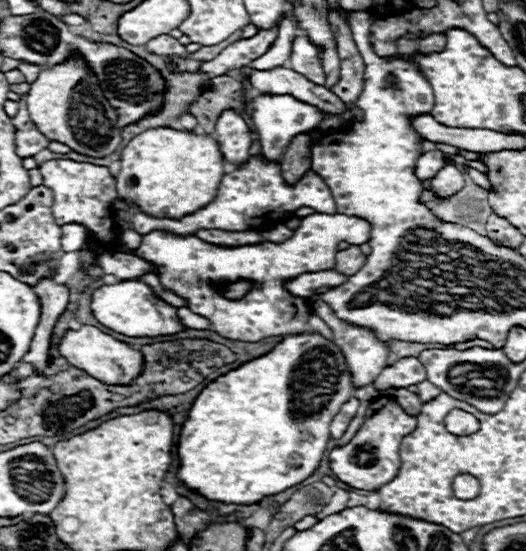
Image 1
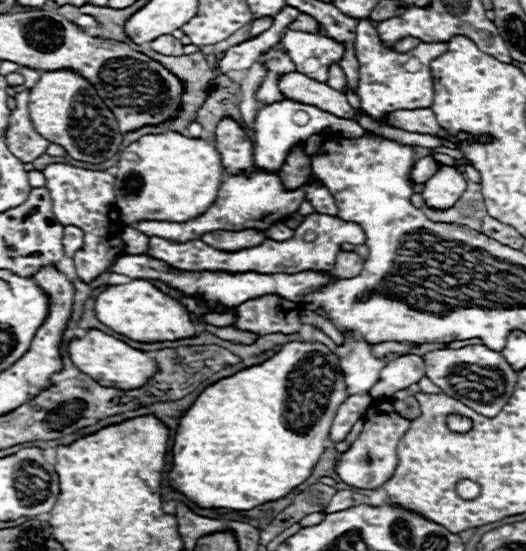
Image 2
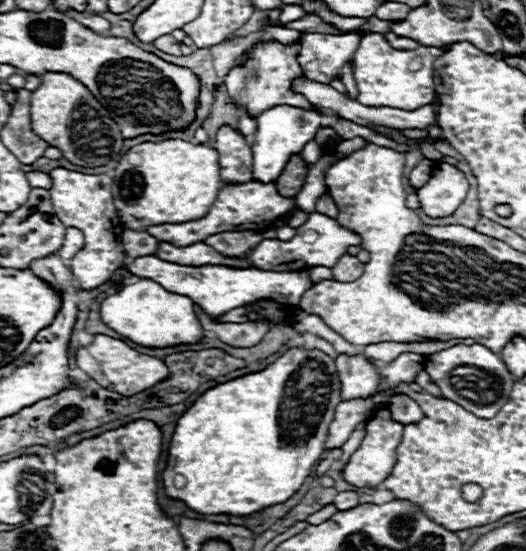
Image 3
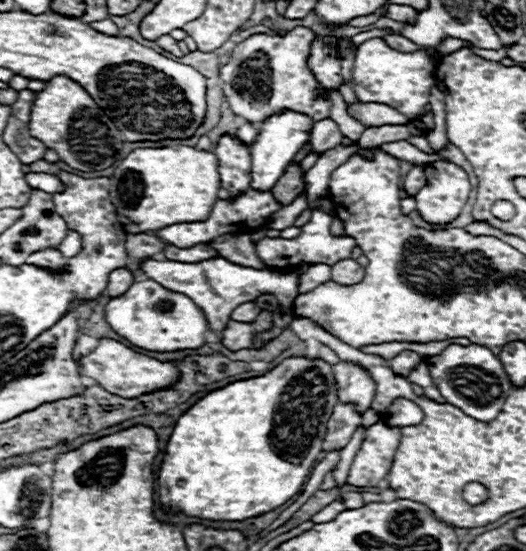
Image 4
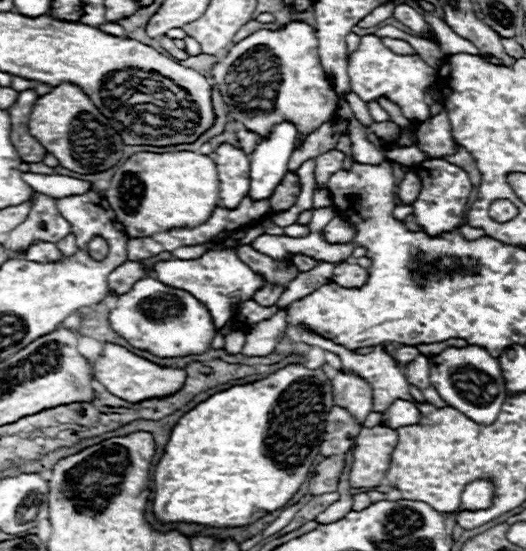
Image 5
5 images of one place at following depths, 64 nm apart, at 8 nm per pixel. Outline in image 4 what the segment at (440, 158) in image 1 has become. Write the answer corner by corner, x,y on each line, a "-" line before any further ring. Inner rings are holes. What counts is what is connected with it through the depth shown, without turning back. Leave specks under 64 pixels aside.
414,166
414,168
406,174
402,188
404,188
406,196
416,196
416,192
418,192
424,184
426,184
426,178
424,178
424,168
422,168
422,166

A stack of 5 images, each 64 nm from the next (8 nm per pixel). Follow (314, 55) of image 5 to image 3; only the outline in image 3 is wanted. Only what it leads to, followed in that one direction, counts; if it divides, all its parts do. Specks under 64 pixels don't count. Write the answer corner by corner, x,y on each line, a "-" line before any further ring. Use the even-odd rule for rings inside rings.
258,40
250,46
248,58
242,64
236,64
228,70
228,74
224,76
224,84
226,90
232,98
232,102
248,112
250,116
260,116
264,110
270,110
278,104
286,104
286,106
296,106
296,108
306,108
306,110
316,110
316,112
324,112
322,108
314,106
312,102
308,102
300,92
292,92
292,80
304,76
302,66
298,62
298,52
300,52
300,44
280,44
278,40

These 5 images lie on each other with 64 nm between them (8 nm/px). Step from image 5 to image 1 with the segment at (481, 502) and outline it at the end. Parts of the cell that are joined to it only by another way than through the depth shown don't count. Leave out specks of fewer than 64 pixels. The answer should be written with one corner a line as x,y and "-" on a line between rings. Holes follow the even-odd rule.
465,473
454,478
452,490
457,498
476,498
480,491
480,483
477,478

